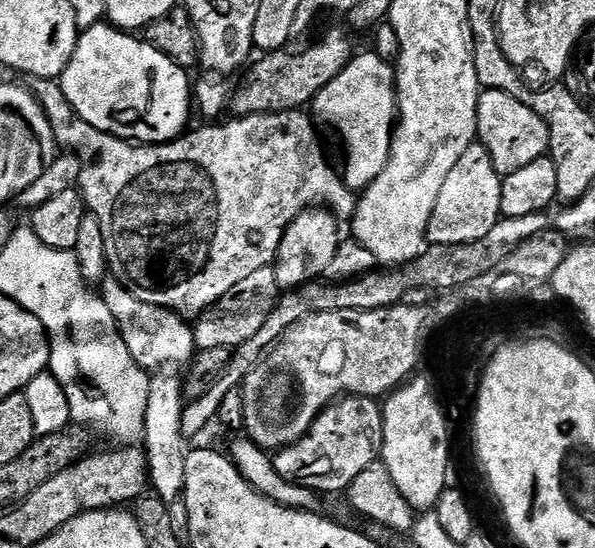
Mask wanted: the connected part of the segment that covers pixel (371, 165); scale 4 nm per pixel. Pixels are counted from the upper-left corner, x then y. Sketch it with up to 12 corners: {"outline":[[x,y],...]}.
{"outline":[[368,68],[327,80],[310,108],[366,185],[386,168],[396,103]]}

